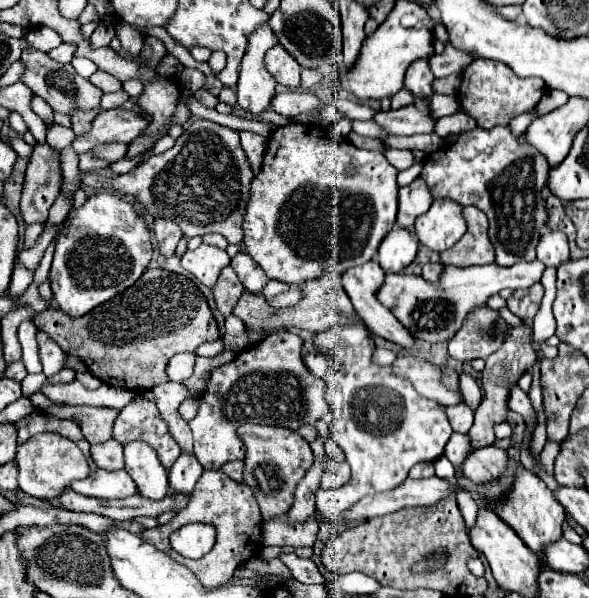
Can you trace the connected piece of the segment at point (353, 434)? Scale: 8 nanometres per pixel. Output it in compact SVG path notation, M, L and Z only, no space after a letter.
M363 321L355 323L345 323L331 327L327 331L313 333L313 345L317 353L321 353L331 367L329 373L329 408L334 416L333 423L330 426L330 433L334 441L343 449L347 463L351 465L351 479L347 485L341 489L317 491L317 509L323 515L325 521L329 523L341 523L343 521L343 511L347 511L353 503L357 503L361 497L369 493L379 493L379 491L389 491L401 485L407 479L409 469L415 463L421 461L435 461L437 457L443 455L443 449L451 437L451 425L447 423L447 413L443 413L443 405L431 399L421 397L407 379L401 375L395 375L391 367L381 367L373 361L373 351L375 343L371 337L371 331Z

